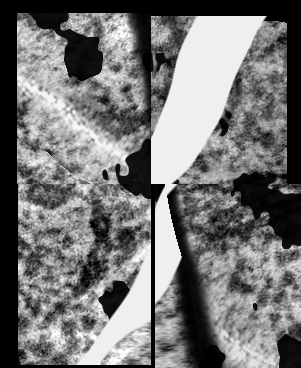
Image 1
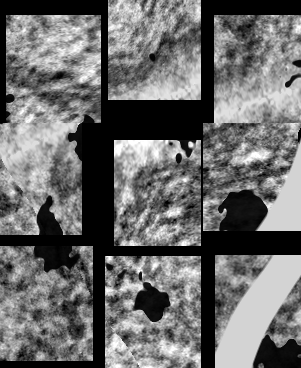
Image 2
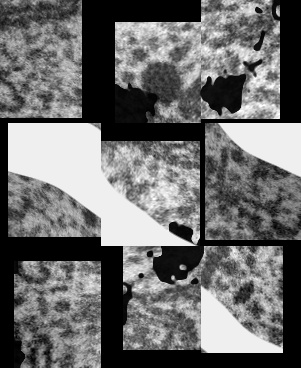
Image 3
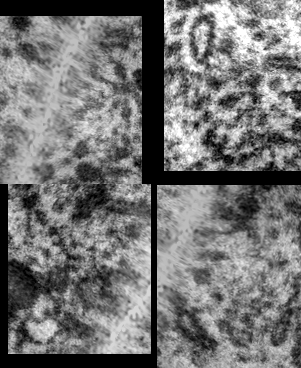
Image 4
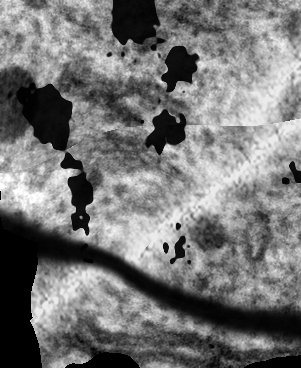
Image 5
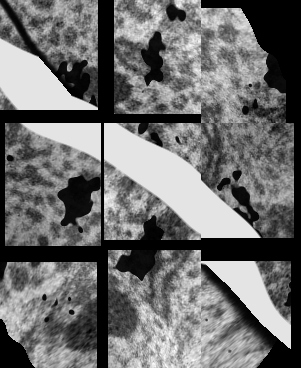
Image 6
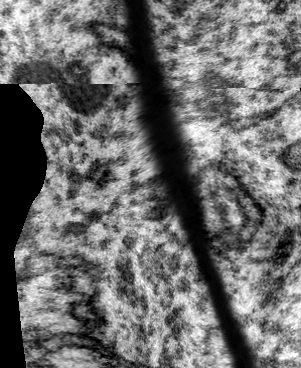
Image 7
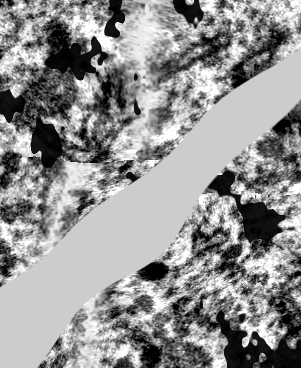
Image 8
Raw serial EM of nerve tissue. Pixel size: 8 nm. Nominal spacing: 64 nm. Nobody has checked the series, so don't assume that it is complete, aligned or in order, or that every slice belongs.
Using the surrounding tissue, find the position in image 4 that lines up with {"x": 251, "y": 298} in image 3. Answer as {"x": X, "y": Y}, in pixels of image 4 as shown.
{"x": 256, "y": 124}

